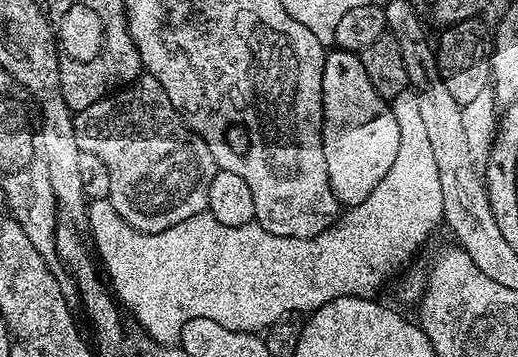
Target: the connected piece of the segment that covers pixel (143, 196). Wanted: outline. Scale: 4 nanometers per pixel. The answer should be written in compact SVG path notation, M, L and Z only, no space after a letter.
M143 74L125 88L92 102L92 106L76 113L74 129L80 150L96 154L108 170L110 205L136 230L163 232L207 211L208 186L212 186L216 171L212 150L208 150L204 138L190 129L180 109L172 106L168 94L164 94L164 86L154 76Z

